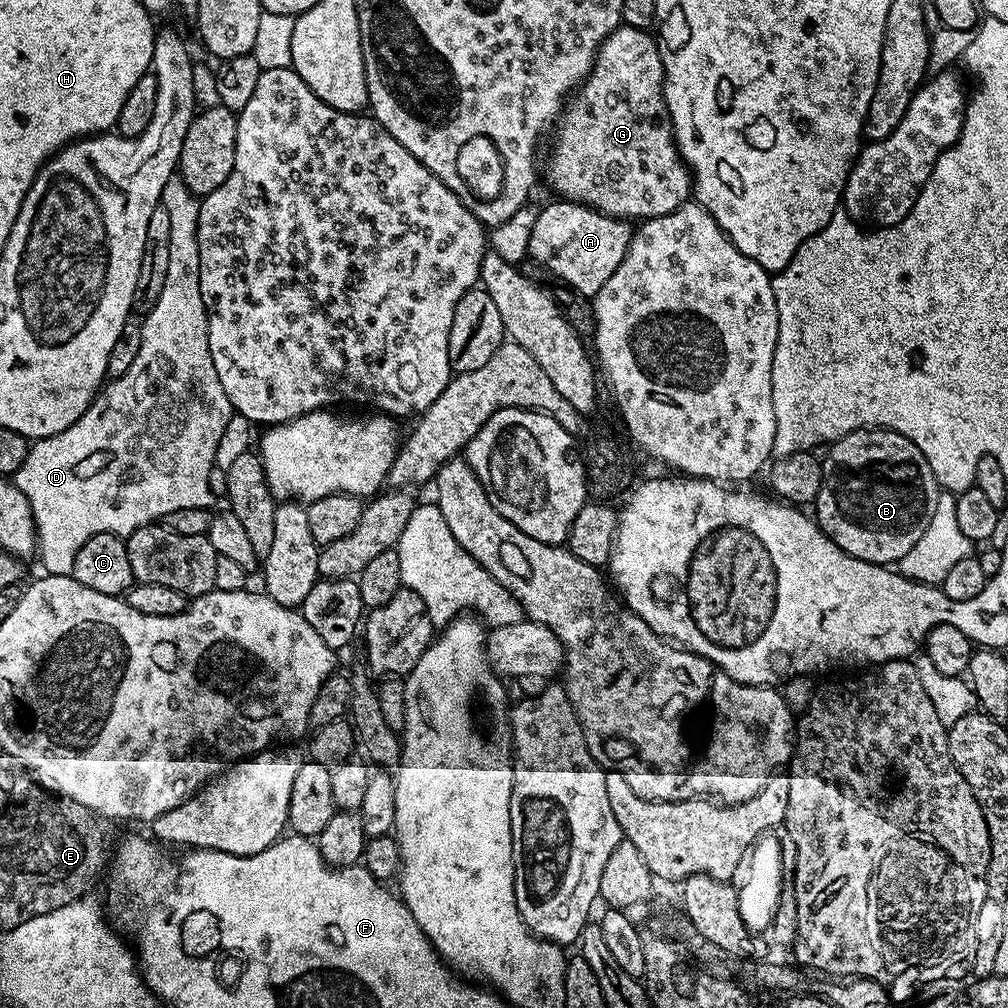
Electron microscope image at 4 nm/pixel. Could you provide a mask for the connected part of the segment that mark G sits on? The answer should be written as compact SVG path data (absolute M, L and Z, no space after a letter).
M621 23L620 27L615 28L605 38L602 46L596 52L596 61L592 64L591 72L584 79L584 83L576 89L571 99L567 101L566 107L559 117L558 127L554 132L555 136L556 141L552 144L552 153L548 156L548 169L545 172L543 169L542 176L543 179L544 176L548 179L548 184L556 191L555 195L557 197L573 200L575 204L585 204L587 208L596 208L600 212L605 212L608 216L618 217L619 220L640 222L662 214L670 214L670 210L685 204L693 191L688 165L680 157L680 151L676 148L676 139L672 133L672 119L664 101L664 63L660 57L660 45L657 37L651 31Z

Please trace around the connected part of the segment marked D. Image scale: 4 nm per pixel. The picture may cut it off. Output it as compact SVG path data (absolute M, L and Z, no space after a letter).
M173 178L162 190L160 204L170 214L170 266L166 270L166 286L162 286L162 294L156 299L156 305L146 313L140 324L140 345L134 362L130 362L130 370L126 370L126 374L115 377L111 382L105 383L97 392L95 400L82 414L82 418L78 418L78 422L74 422L58 434L35 441L29 447L26 460L14 477L16 489L28 499L32 517L36 523L36 552L38 557L40 556L43 571L50 576L70 576L78 550L82 550L84 543L94 534L109 532L115 536L127 538L130 533L142 526L163 521L164 517L169 516L174 510L211 509L213 507L214 497L208 485L208 479L210 470L215 465L215 450L218 448L218 442L221 441L226 424L234 415L234 409L230 398L226 398L226 390L222 390L222 382L218 382L218 373L214 371L214 358L210 358L208 319L200 293L200 259L198 258L198 238L196 237L200 200L185 186L183 180Z

